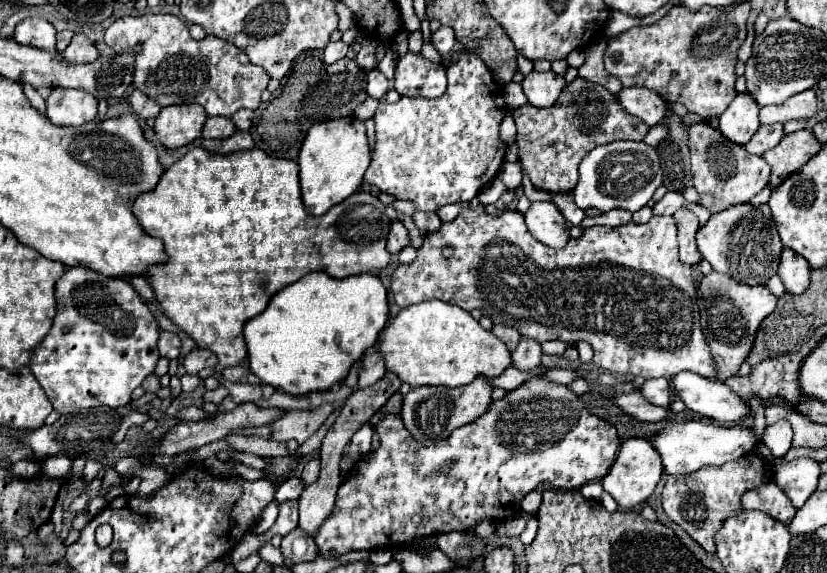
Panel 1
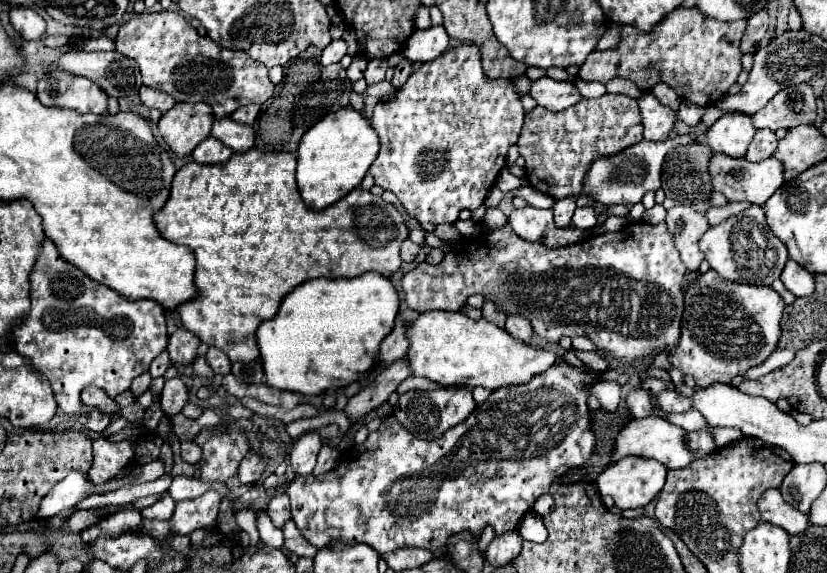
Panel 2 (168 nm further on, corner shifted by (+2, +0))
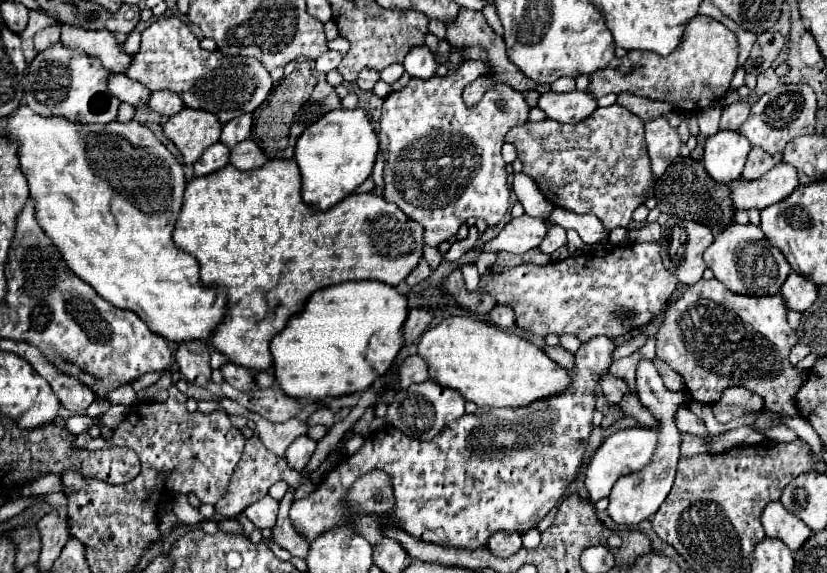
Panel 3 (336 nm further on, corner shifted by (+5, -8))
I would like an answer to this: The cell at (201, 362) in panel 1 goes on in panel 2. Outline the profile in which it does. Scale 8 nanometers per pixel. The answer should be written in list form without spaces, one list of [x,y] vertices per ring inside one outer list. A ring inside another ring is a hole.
[[[210,347],[210,351],[208,351],[208,363],[212,365],[214,373],[220,373],[220,375],[228,375],[230,369],[232,369],[232,361],[228,361],[228,357],[220,349],[216,349],[216,347]]]

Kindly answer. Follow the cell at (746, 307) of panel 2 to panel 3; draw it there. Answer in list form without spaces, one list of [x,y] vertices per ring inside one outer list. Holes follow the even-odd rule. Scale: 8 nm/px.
[[[701,279],[695,285],[691,285],[675,303],[669,303],[669,307],[665,309],[665,319],[657,333],[657,357],[685,379],[689,395],[699,403],[713,405],[715,401],[719,401],[721,393],[727,387],[739,385],[753,393],[759,393],[765,399],[765,409],[773,409],[775,413],[787,413],[795,417],[799,415],[795,411],[795,395],[803,385],[807,371],[797,369],[787,361],[791,347],[797,343],[797,335],[787,325],[785,315],[787,307],[779,295],[737,295],[725,289],[725,285],[717,279]]]

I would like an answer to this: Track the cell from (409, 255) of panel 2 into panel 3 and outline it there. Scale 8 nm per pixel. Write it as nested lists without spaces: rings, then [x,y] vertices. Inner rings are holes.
[[[421,257],[421,259],[419,259],[419,265],[409,273],[409,277],[407,277],[405,281],[407,281],[407,285],[417,285],[417,283],[423,281],[425,277],[429,277],[429,273],[431,273],[431,267],[429,267],[429,263],[425,261],[425,257]]]

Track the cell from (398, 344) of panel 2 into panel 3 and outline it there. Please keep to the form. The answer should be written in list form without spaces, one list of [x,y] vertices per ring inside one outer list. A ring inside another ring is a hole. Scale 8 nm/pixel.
[[[423,307],[411,309],[409,317],[407,317],[405,325],[403,325],[403,341],[405,341],[405,345],[411,345],[427,329],[431,319],[433,319],[433,315],[431,315],[429,309],[423,309]]]

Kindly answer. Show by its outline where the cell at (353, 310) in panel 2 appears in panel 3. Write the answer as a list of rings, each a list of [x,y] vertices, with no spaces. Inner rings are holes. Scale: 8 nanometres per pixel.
[[[347,281],[327,289],[315,291],[303,305],[301,313],[291,317],[283,331],[271,341],[275,383],[287,397],[321,401],[325,397],[341,397],[355,391],[365,391],[375,379],[385,375],[399,349],[403,347],[401,327],[407,319],[407,297],[397,293],[395,287],[379,281]]]

